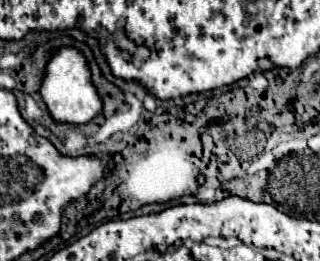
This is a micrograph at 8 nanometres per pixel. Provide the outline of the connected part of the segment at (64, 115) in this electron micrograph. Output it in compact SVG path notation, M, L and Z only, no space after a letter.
M58 47L52 51L44 67L44 77L40 83L40 97L46 103L48 113L56 123L86 125L94 117L98 117L104 107L98 95L98 89L90 79L90 65L84 53L74 47Z

